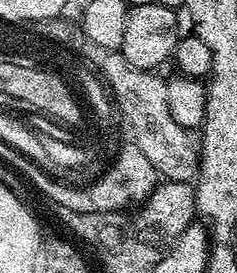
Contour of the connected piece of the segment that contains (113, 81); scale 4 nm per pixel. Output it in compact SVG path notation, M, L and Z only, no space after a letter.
M109 52L102 58L105 59L101 62L101 68L99 67L100 77L107 83L120 117L125 117L129 121L129 130L133 133L132 145L137 146L139 152L143 152L143 156L147 156L147 160L151 160L151 164L157 169L158 175L162 179L170 182L192 183L196 179L199 169L199 150L194 139L193 142L189 139L192 138L190 131L184 130L182 126L175 124L175 120L171 120L171 108L167 108L166 79L164 77L153 78L157 76L150 71L140 70L129 65L129 61L120 52Z

